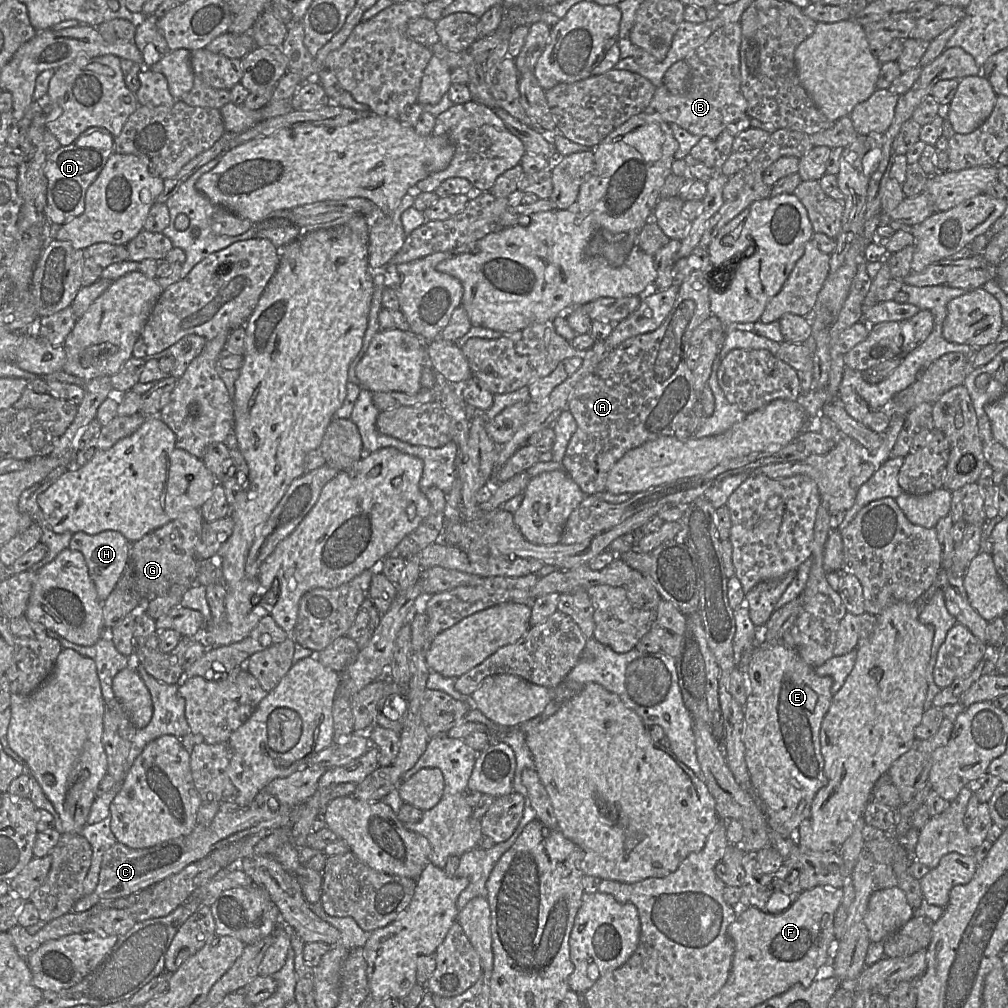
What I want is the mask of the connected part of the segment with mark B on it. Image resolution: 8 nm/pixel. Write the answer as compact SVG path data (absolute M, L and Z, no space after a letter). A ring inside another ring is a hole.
M740 22L718 28L685 60L690 69L689 87L684 94L674 95L661 85L656 88L645 112L660 114L668 124L677 124L691 134L715 137L727 126L746 114L747 101L741 90Z

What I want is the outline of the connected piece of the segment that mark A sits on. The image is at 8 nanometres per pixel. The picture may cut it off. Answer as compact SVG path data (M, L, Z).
M705 257L700 269L693 270L680 284L673 307L661 326L652 332L631 337L609 352L570 394L568 410L575 418L577 428L569 441L562 465L585 494L594 495L606 491L606 480L611 468L629 450L662 436L687 439L698 428L698 418L695 415L697 394L687 358L693 331L712 315L710 287L722 292L712 283L709 273L714 269L710 258Z

